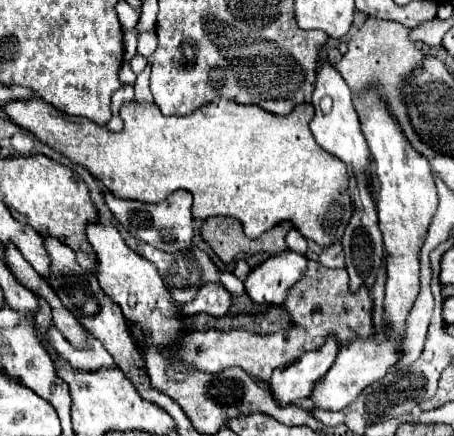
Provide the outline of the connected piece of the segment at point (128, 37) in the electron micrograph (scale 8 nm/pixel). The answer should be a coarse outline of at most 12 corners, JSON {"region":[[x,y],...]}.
{"region":[[138,30],[123,32],[124,60],[136,56]]}

